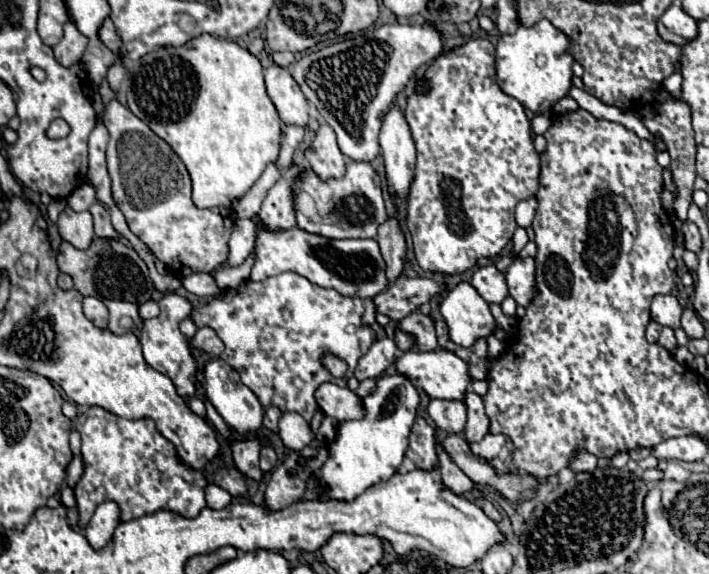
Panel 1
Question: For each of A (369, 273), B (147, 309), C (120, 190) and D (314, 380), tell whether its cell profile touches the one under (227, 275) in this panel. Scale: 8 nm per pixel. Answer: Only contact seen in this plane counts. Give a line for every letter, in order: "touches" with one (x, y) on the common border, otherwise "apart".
A: touches (253, 264)
B: apart
C: touches (218, 267)
D: touches (236, 285)

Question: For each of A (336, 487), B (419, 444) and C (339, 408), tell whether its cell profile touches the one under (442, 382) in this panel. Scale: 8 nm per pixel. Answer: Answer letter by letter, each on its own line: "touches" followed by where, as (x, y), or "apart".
A: touches (408, 380)
B: apart
C: apart

